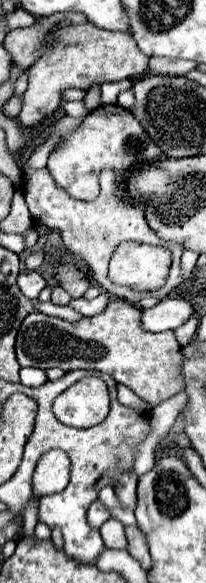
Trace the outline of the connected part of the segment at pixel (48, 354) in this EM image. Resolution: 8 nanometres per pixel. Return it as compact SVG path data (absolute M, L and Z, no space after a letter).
M112 300L104 312L68 322L46 314L28 314L16 336L16 358L20 366L62 368L64 372L86 368L110 374L118 384L134 390L150 408L162 404L182 390L182 346L174 332L150 334L140 326L140 310L126 300Z

